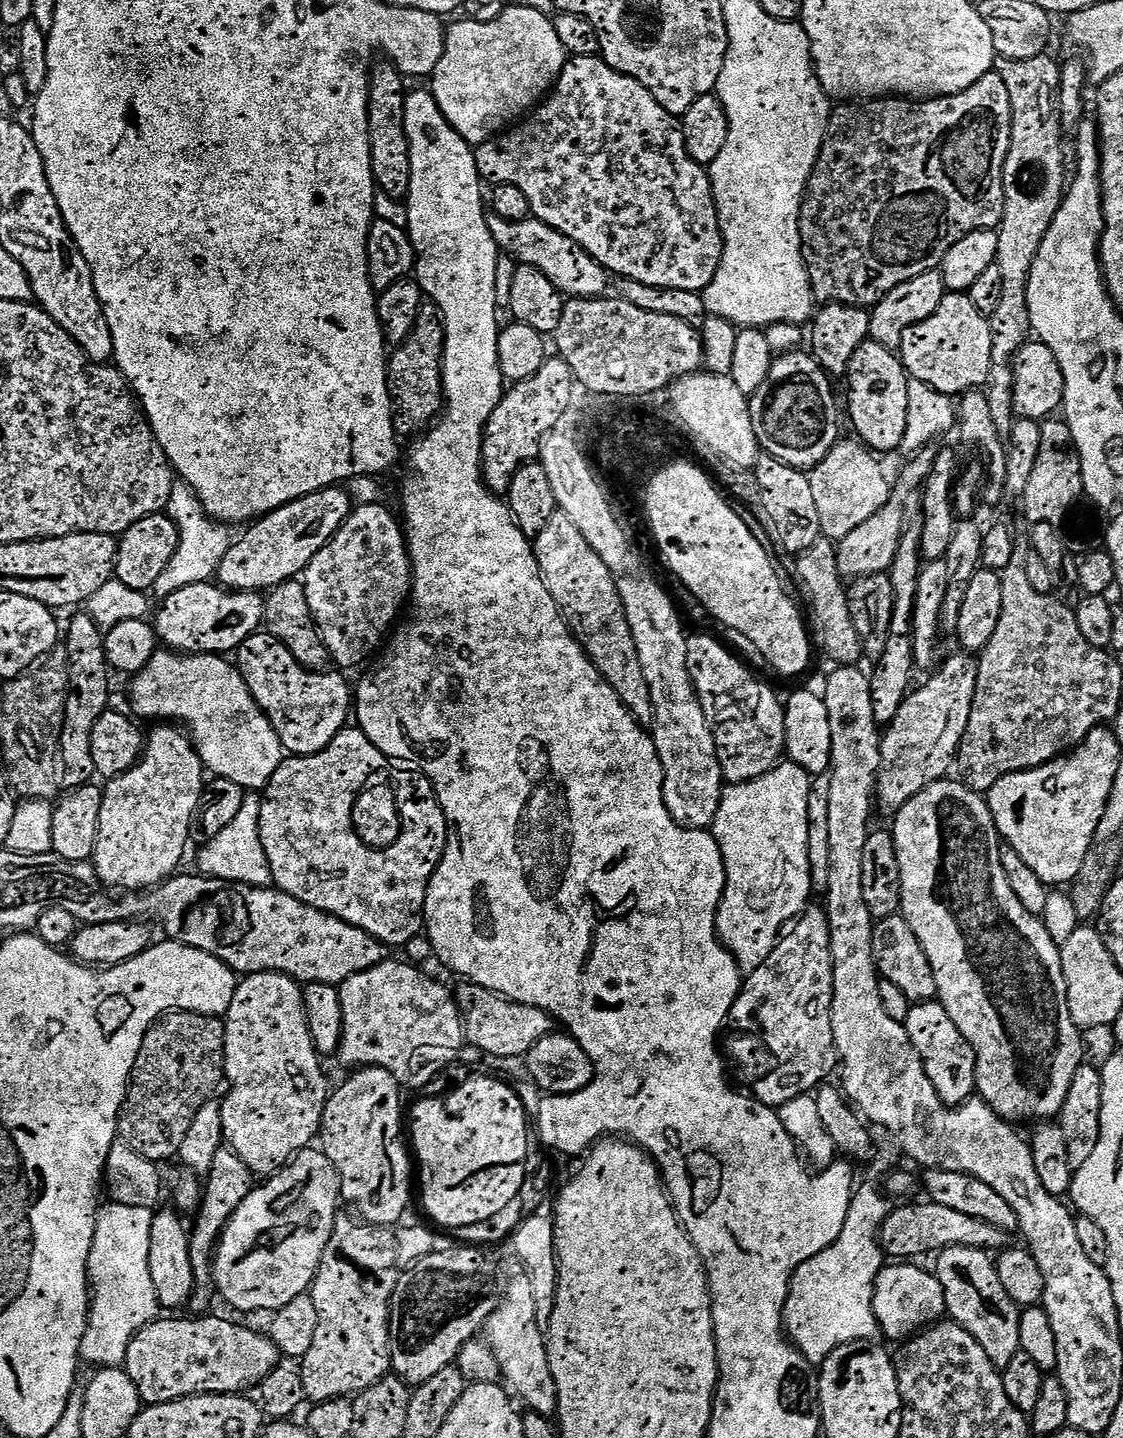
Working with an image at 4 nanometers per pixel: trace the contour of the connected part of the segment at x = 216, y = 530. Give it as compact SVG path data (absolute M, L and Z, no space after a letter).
M178 482L172 487L166 514L179 528L179 546L170 565L166 566L152 589L153 595L160 600L185 586L211 581L220 568L222 558L226 558L228 548L234 543L233 537L228 537L229 529L208 515L196 492L188 484Z

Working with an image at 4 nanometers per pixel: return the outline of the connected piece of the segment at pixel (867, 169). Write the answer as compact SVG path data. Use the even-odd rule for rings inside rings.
M995 70L988 72L982 78L978 78L978 82L974 82L974 86L970 86L966 90L962 90L953 96L939 96L936 100L914 100L911 98L873 98L863 102L844 102L839 106L831 109L828 117L829 133L824 138L824 145L820 148L820 153L816 159L814 170L808 179L808 185L804 191L804 201L800 207L800 237L804 243L804 265L808 267L808 277L812 283L813 297L821 305L825 304L854 304L858 308L871 309L882 298L886 298L886 294L890 294L890 290L894 290L898 286L902 286L902 282L910 282L910 278L918 278L918 274L926 274L927 272L935 272L939 269L940 264L946 258L946 254L950 254L950 246L954 246L954 242L961 240L966 234L970 234L974 230L982 230L990 228L999 229L1002 222L1002 214L1004 213L1004 163L1008 157L1010 150L1010 138L1012 137L1012 111L1010 110L1010 93L1006 90L1006 82L1002 82L1002 74L998 74Z

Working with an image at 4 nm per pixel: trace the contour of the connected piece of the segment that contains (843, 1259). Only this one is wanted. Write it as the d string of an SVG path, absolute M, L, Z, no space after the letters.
M861 1183L852 1196L850 1214L846 1216L842 1234L830 1247L822 1250L822 1254L814 1254L814 1258L802 1262L802 1266L798 1266L792 1275L792 1287L786 1305L786 1332L800 1353L814 1366L823 1364L824 1359L838 1346L853 1344L855 1340L872 1340L877 1335L874 1290L880 1271L886 1267L886 1253L880 1246L880 1227L890 1211L889 1197L881 1192L872 1184Z

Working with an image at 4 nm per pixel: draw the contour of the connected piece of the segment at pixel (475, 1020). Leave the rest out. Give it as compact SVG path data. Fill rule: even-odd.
M471 982L455 985L454 995L460 1014L464 1017L464 1034L469 1045L481 1048L488 1056L527 1057L532 1048L553 1035L554 1021L548 1013L529 1004L514 1004L505 996L491 992Z

